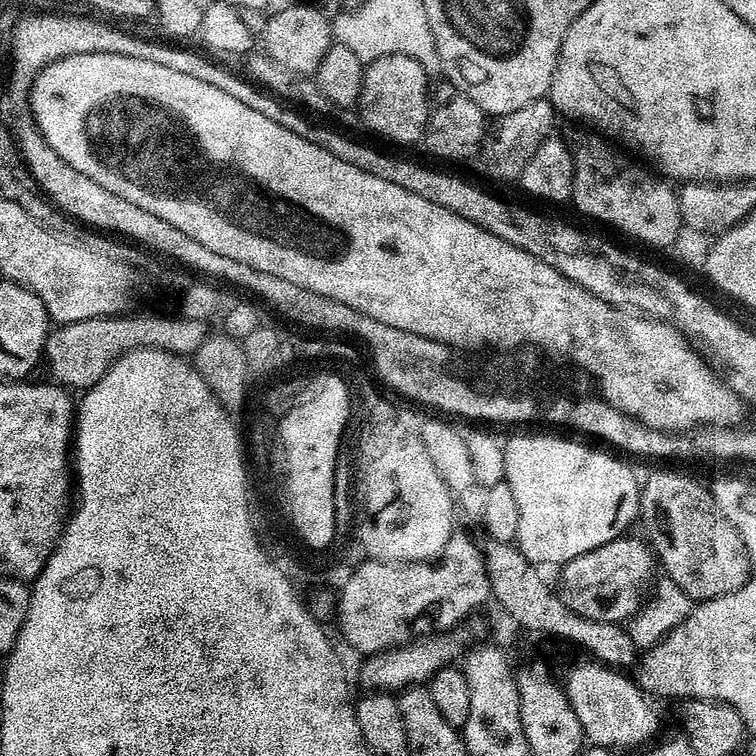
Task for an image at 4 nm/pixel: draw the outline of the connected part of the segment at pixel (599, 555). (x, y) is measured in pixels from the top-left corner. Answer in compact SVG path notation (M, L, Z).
M628 539L615 540L590 554L582 554L582 558L574 558L574 562L563 565L561 572L564 573L560 576L558 588L565 605L574 614L598 623L623 625L624 620L630 620L645 607L646 597L654 584L653 553L642 541Z

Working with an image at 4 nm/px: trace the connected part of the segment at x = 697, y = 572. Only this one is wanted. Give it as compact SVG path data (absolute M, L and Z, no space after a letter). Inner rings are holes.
M652 472L648 481L643 481L640 506L642 524L644 520L649 534L652 535L651 547L660 548L664 568L668 571L665 572L667 579L673 580L694 602L729 596L747 586L750 579L750 561L744 539L716 505L716 497L709 489L707 492L698 481L691 480L680 472Z

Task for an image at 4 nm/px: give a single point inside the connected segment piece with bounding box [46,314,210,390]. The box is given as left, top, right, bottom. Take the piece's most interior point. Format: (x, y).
(78, 355)

